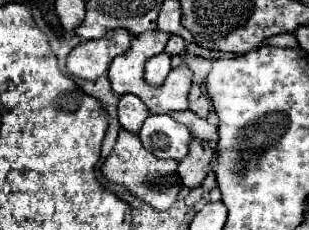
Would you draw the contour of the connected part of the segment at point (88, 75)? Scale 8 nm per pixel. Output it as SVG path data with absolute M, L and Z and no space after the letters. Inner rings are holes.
M113 30L103 38L87 40L77 44L67 56L67 70L75 78L95 80L103 76L111 64L111 60L131 48L131 32L129 30Z

